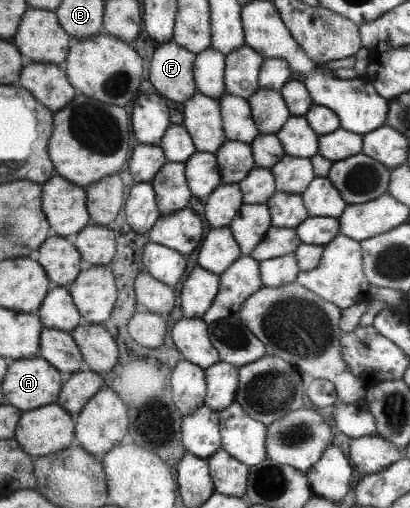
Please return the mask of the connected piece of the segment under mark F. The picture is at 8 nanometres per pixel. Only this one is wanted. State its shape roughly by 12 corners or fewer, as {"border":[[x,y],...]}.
{"border":[[173,41],[155,46],[148,79],[182,104],[195,94],[195,56]]}

